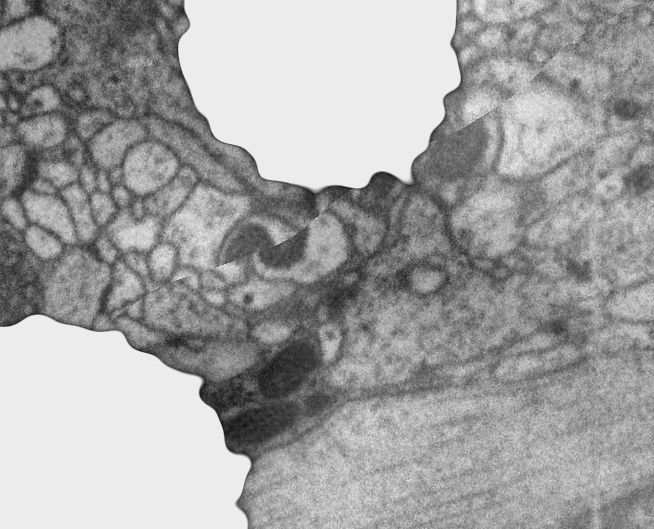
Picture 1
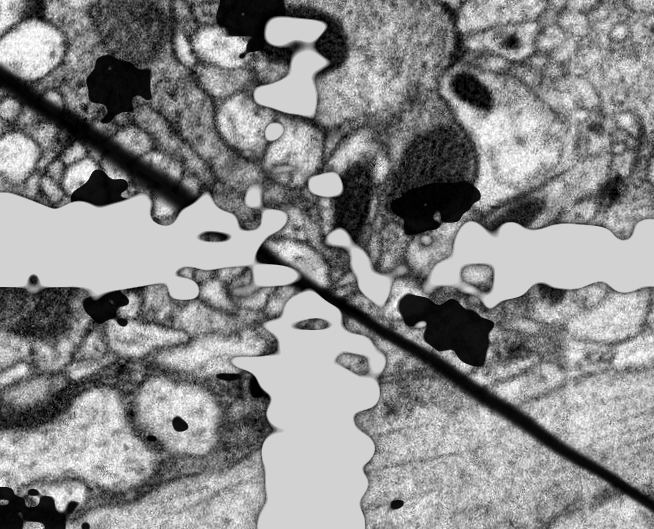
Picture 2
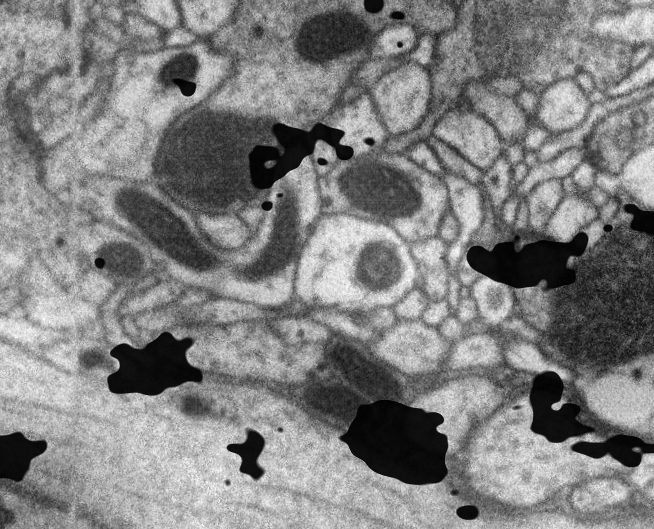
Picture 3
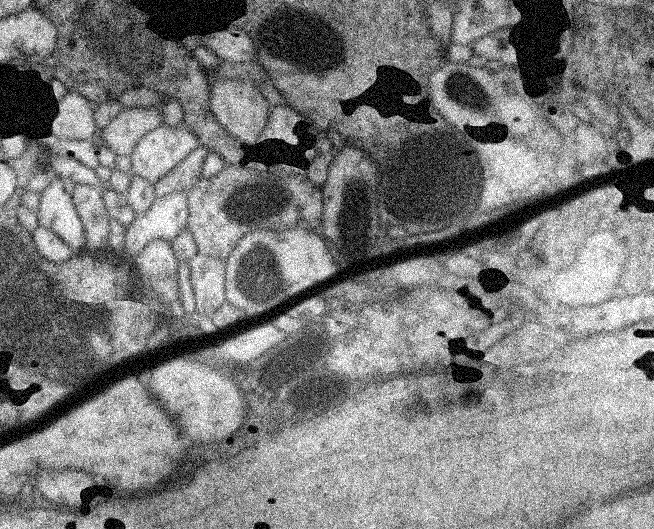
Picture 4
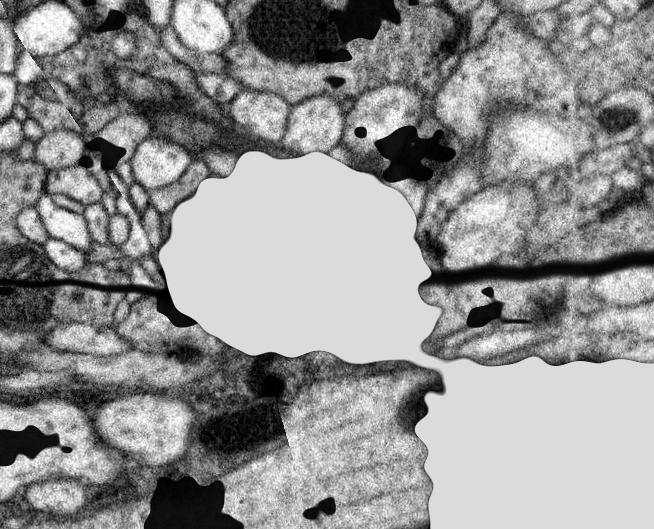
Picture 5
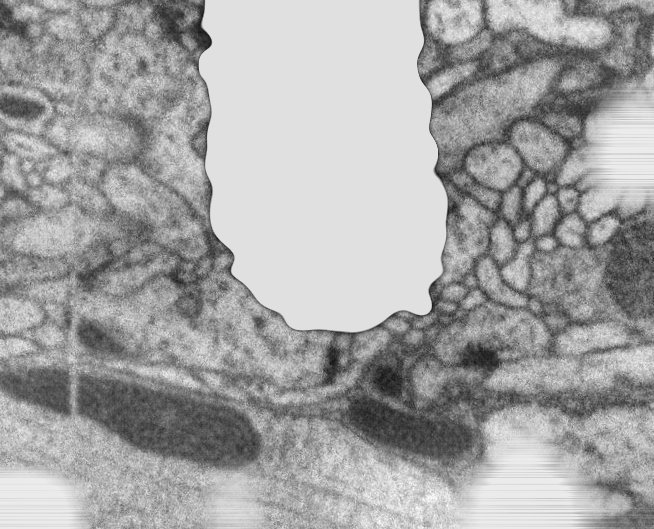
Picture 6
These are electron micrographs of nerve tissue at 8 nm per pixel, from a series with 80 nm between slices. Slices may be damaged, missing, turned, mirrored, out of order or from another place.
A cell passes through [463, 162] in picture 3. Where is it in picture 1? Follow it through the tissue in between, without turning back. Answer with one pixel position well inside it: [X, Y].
[163, 202]

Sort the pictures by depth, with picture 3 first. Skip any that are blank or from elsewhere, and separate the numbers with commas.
3, 4, 2, 1, 5, 6

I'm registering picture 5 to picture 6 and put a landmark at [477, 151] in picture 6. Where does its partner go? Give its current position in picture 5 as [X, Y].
[171, 152]

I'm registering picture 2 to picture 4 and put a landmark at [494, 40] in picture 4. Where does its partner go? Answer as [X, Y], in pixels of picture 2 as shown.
[500, 36]

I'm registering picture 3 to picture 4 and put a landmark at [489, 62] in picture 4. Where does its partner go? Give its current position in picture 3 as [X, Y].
[153, 48]

